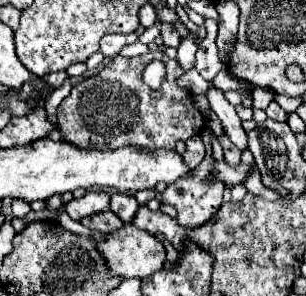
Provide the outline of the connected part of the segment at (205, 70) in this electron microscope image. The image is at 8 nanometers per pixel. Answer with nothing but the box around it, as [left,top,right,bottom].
[195,18,225,80]

